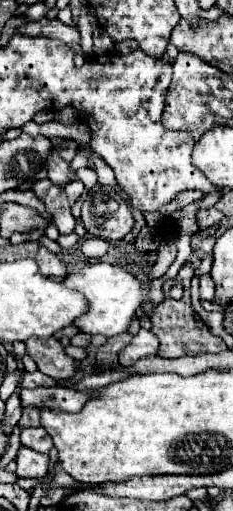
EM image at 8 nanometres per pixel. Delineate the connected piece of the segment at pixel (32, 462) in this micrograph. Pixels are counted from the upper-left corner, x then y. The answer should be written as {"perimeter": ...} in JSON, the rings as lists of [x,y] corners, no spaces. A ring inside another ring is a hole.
{"perimeter":[[[21,446],[17,454],[17,476],[41,480],[49,470],[49,454],[39,454],[31,448]]]}

